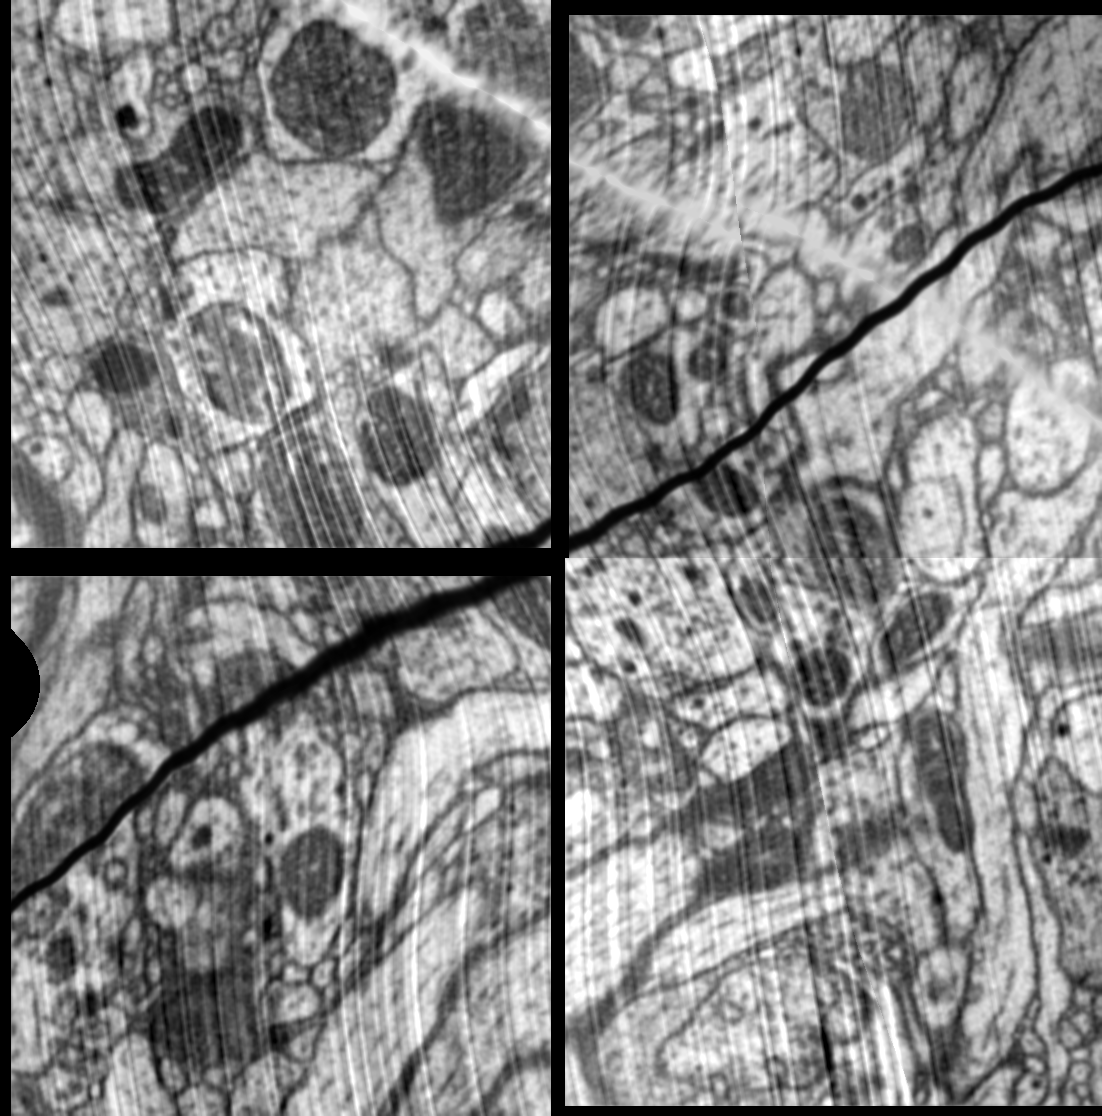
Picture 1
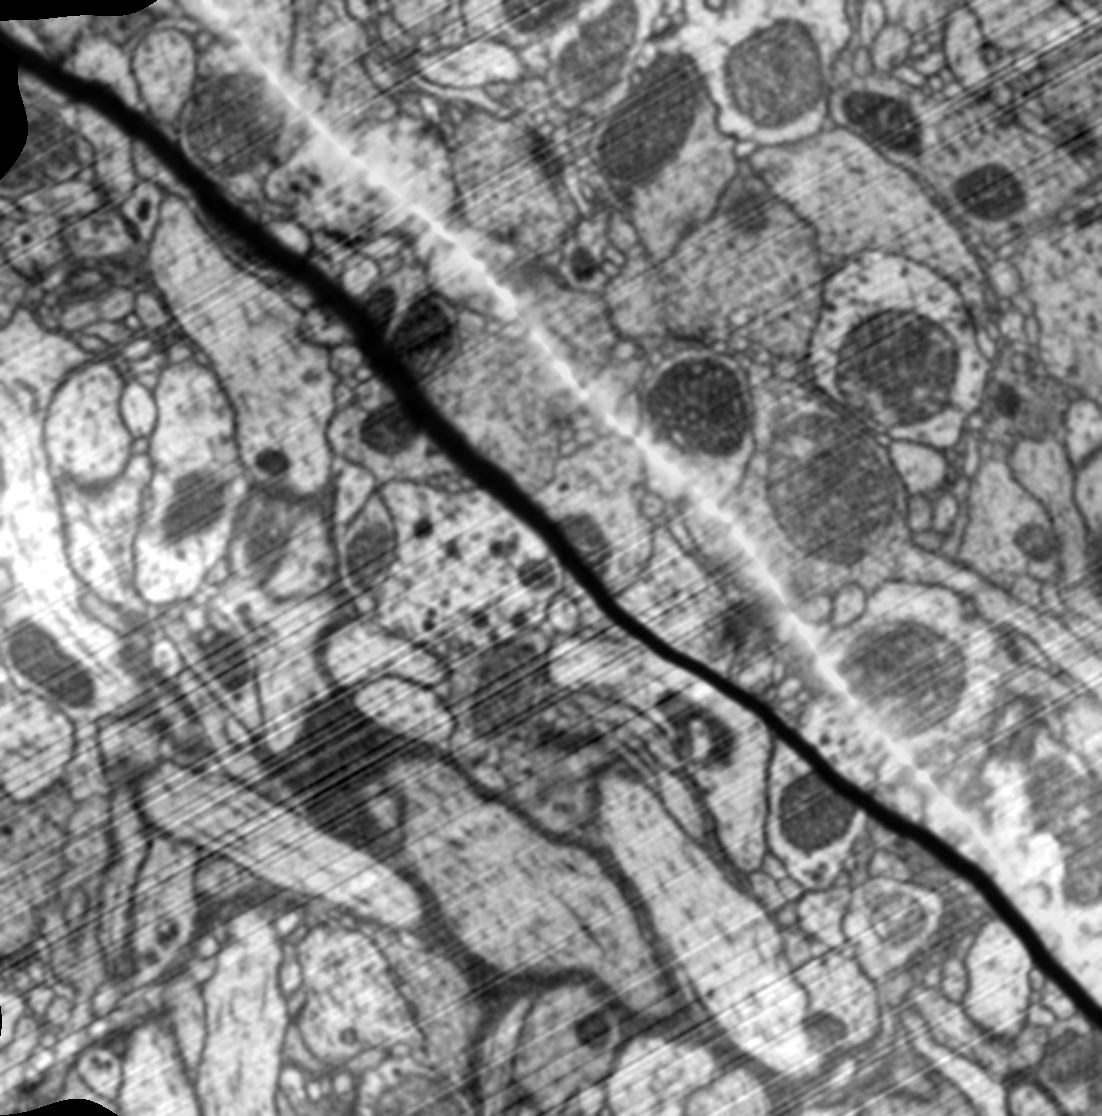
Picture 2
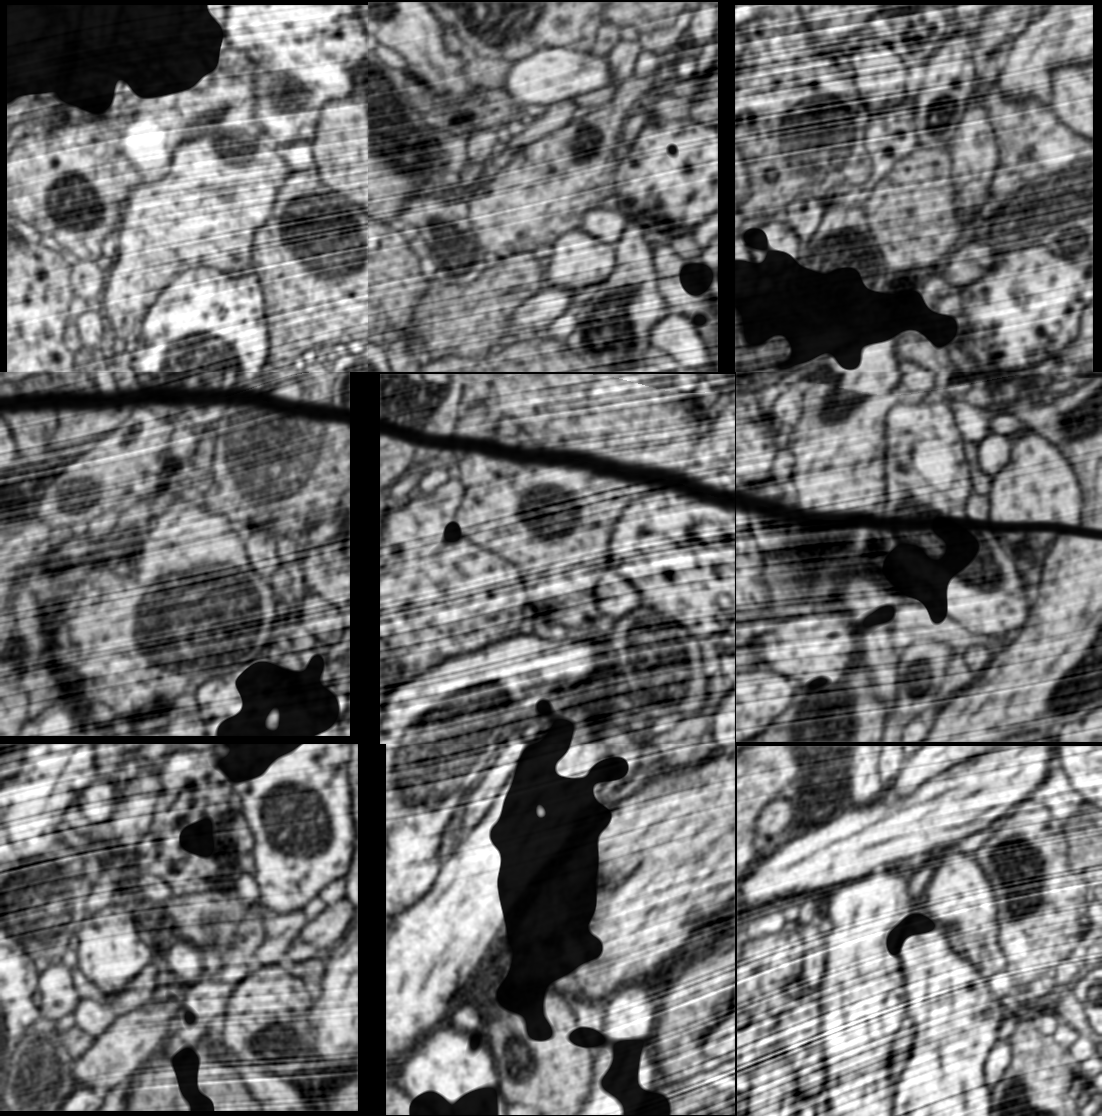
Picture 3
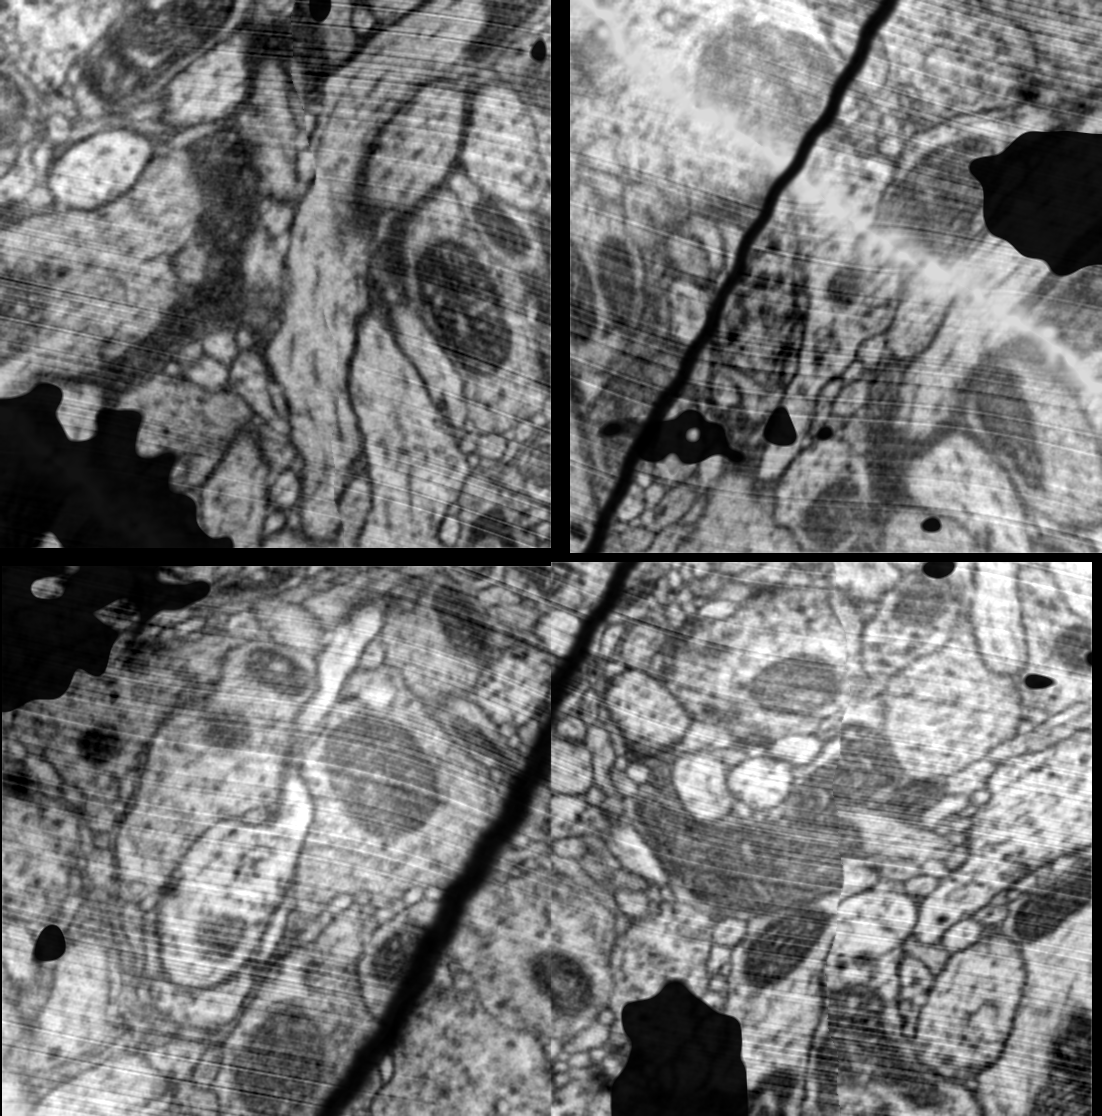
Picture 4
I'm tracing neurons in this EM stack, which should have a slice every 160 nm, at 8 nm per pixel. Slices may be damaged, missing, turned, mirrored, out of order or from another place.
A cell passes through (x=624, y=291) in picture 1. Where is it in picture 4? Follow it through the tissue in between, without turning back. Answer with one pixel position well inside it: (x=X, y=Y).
(x=568, y=769)

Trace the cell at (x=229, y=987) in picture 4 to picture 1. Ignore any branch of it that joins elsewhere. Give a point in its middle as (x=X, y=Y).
(x=234, y=476)

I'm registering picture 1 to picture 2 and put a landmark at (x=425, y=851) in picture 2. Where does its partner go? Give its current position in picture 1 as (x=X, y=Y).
(x=703, y=875)

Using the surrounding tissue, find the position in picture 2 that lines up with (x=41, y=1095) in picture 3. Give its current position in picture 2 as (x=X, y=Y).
(x=1066, y=1094)

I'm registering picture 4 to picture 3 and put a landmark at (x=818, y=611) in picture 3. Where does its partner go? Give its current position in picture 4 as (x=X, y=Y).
(x=187, y=63)

